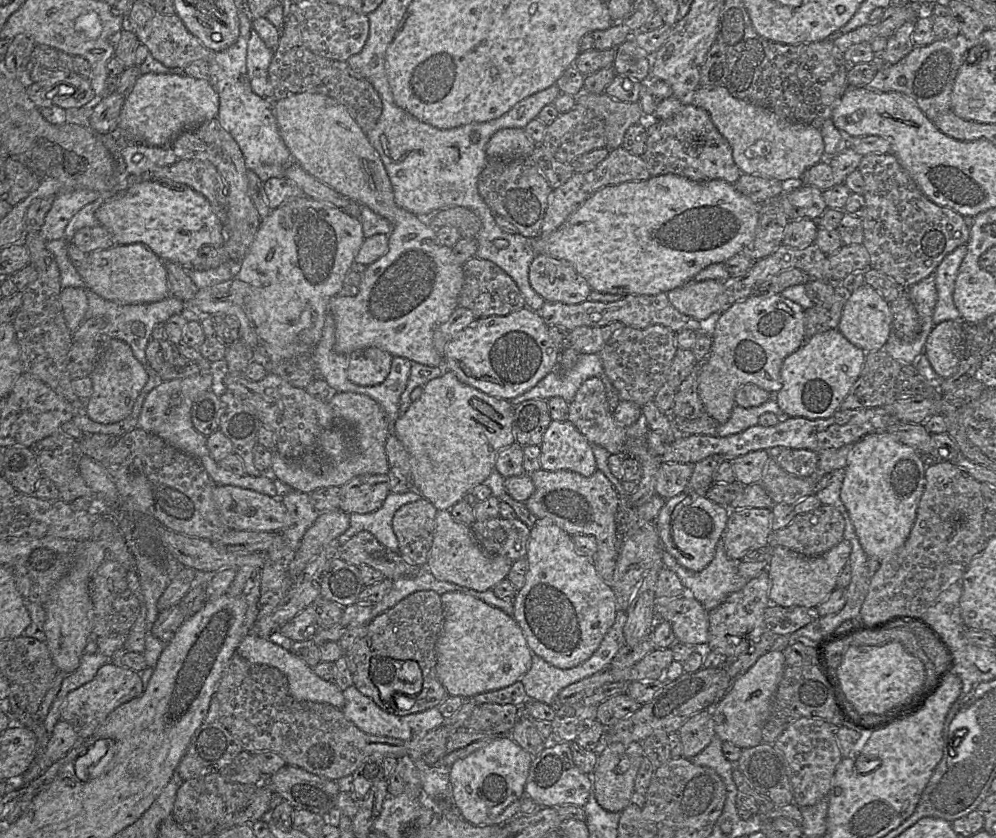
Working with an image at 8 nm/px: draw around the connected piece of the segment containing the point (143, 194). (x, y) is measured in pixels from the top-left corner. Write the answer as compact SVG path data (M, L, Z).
M149 179L134 184L125 192L106 200L96 211L99 224L113 235L115 245L143 243L162 261L171 261L190 269L191 262L204 247L219 247L226 241L225 226L209 201L191 187L170 179Z

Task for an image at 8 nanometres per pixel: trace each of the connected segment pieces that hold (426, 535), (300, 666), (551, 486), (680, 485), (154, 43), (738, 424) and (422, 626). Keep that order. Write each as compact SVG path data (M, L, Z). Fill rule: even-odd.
M427 499L401 506L392 519L400 555L411 565L424 566L432 546L437 509Z
M253 632L247 633L237 647L236 653L252 663L268 665L280 670L287 677L289 691L296 700L327 703L340 710L345 705L343 691L333 681L323 680L305 661L270 642L268 638L260 637Z
M539 469L529 474L535 490L524 502L537 518L549 518L570 536L590 535L595 538L597 550L592 558L601 579L611 587L617 558L616 513L619 495L609 479L596 470L590 477L569 470L546 471Z
M661 463L656 475L656 495L668 500L682 494L688 489L692 472L690 464Z
M155 13L144 27L134 32L153 58L168 68L184 69L197 60L209 62L214 53L187 30L176 13Z
M773 398L756 407L744 408L734 405L729 419L724 424L718 425L717 436L727 437L740 433L751 426L758 425L759 417L767 412L775 414L778 421L785 421L789 418Z
M422 590L417 591L406 598L399 601L395 606L390 608L389 610L385 611L382 614L377 615L367 626L367 634L356 641L351 648L349 648L345 652L345 656L347 658L348 669L351 673L353 679L353 685L359 690L360 693L363 695L371 698L377 706L379 706L382 710L392 713L397 716L406 716L412 713L419 713L425 710L428 710L433 707L437 707L441 702L443 702L448 696L448 693L442 683L440 682L437 671L436 671L436 655L435 655L435 646L439 635L442 631L444 625L444 611L441 602L441 595L433 590ZM398 695L406 695L408 697L414 698L414 704L409 709L399 709L395 705L395 701L393 700L394 697Z

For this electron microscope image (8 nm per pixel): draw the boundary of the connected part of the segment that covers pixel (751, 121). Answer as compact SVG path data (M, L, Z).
M724 85L700 86L687 98L686 103L709 113L717 130L729 142L733 160L742 173L776 179L783 183L783 192L788 190L788 185L793 187L804 185L801 182L804 172L825 158L824 142L819 129L808 124L791 122L769 108L738 99L732 96Z

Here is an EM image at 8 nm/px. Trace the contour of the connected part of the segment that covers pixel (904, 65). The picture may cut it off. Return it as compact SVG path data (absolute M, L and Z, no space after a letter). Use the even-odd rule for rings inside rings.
M962 34L945 39L935 40L930 45L915 46L913 50L896 64L878 70L865 88L876 92L899 92L912 98L922 112L934 120L952 111L951 94L959 68L968 62L969 50L979 45L979 39L968 39Z

